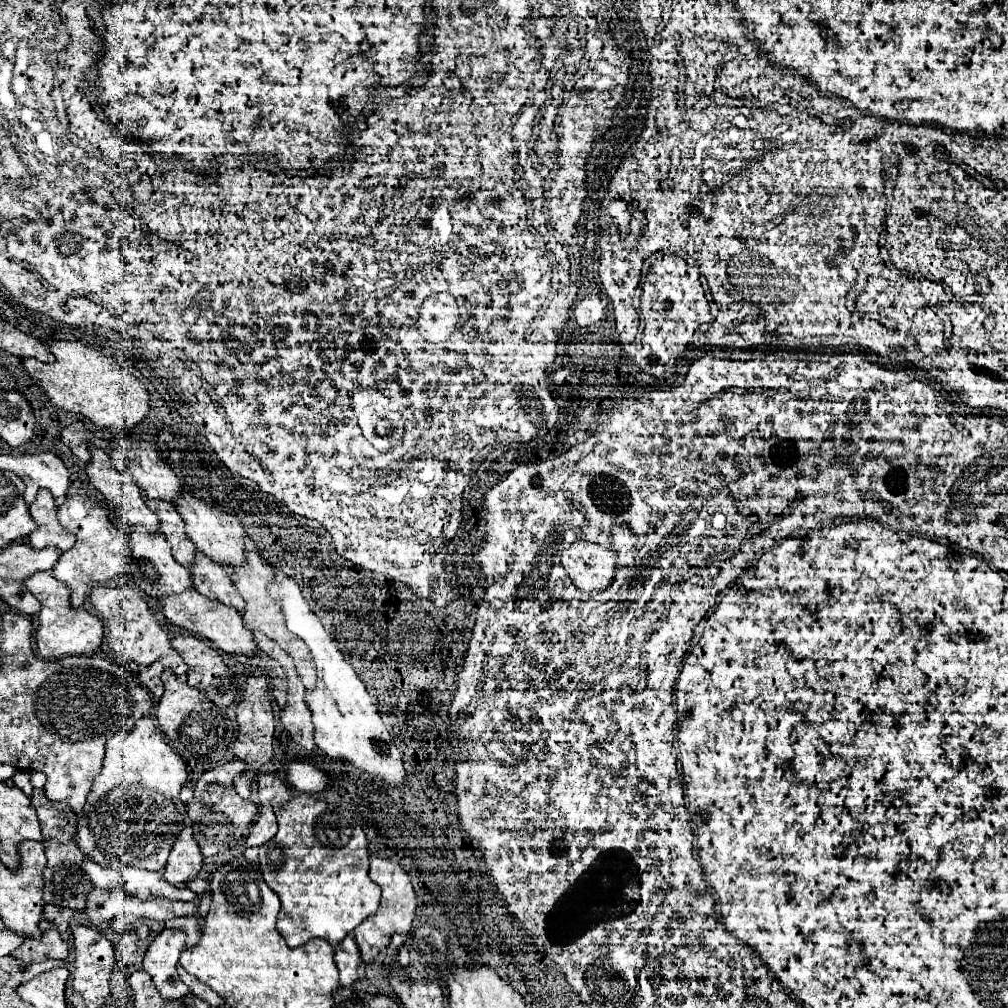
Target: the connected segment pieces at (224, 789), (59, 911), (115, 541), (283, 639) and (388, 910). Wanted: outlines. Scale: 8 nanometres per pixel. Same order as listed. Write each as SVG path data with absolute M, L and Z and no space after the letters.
M241 759L227 761L215 769L203 771L193 787L193 799L187 805L187 815L193 823L193 835L199 843L203 857L213 857L235 847L247 831L247 827L251 825L251 821L255 819L257 805L241 799L233 787L233 777L243 773L243 769L245 763Z
M45 905L43 907L43 917L45 917L45 921L49 921L49 923L53 923L57 929L59 929L59 933L67 933L67 929L69 929L69 919L73 919L73 913L71 913L71 909L63 909L63 907L57 907L57 905Z
M71 495L65 499L65 503L57 509L57 519L59 523L69 531L75 533L77 541L75 545L65 551L57 565L53 567L53 577L65 583L71 591L71 607L79 609L81 603L85 601L87 593L103 581L109 581L117 577L123 569L123 565L131 559L131 543L129 535L119 533L117 527L109 521L107 509L101 507L97 501L91 501L83 495Z
M247 551L245 553L245 559L243 559L243 569L231 569L231 567L227 567L227 575L229 575L231 583L237 587L239 595L245 601L245 609L241 611L243 625L249 631L259 629L269 639L273 639L275 643L279 643L279 647L283 647L283 651L287 651L293 657L295 669L297 669L299 677L301 677L301 681L305 683L305 687L307 689L313 689L315 687L315 667L313 667L313 661L311 661L311 653L309 653L307 645L299 637L295 637L293 633L287 631L285 619L283 619L283 613L281 613L279 605L267 595L267 567L265 567L259 551Z
M371 857L369 877L381 887L383 899L381 899L379 911L373 917L365 919L353 931L353 937L357 941L357 947L359 947L359 953L361 953L363 963L371 963L379 955L379 951L391 943L391 937L395 933L403 933L405 935L405 933L411 931L411 925L413 925L413 919L415 919L415 907L417 907L417 897L415 897L411 879L409 879L409 875L397 863L393 863L389 859Z

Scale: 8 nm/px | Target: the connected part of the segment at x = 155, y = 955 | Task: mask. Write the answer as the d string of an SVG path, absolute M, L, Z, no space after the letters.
M163 929L149 945L143 969L153 977L155 987L163 999L179 999L189 993L189 987L177 977L177 961L185 947L185 931L181 929Z

